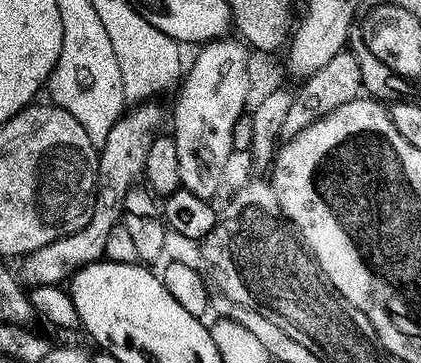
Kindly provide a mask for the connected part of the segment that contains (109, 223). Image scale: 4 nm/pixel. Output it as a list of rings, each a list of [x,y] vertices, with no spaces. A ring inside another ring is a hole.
[[[138,104],[127,109],[108,134],[108,140],[98,155],[98,191],[94,197],[94,211],[84,229],[56,240],[44,248],[34,250],[21,259],[20,278],[27,287],[61,287],[88,264],[103,261],[108,248],[108,236],[122,220],[124,198],[132,187],[143,181],[148,160],[148,148],[159,137],[162,126],[162,110],[158,104]]]

